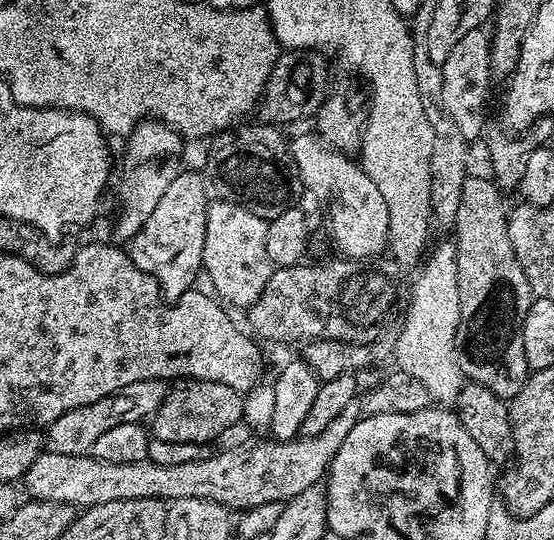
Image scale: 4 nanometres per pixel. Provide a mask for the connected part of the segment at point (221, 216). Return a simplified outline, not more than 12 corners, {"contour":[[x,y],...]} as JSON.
{"contour":[[209,202],[202,268],[245,311],[272,272],[268,223]]}

